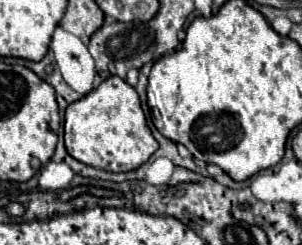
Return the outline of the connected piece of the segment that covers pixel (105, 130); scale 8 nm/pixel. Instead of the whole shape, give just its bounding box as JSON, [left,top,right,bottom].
[64,75,158,173]

